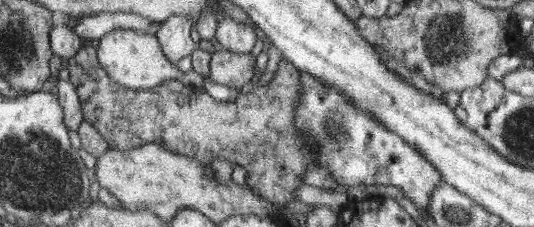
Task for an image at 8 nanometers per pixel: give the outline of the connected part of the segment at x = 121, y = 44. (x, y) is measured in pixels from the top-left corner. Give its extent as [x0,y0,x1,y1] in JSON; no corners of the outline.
[97,29,204,91]

